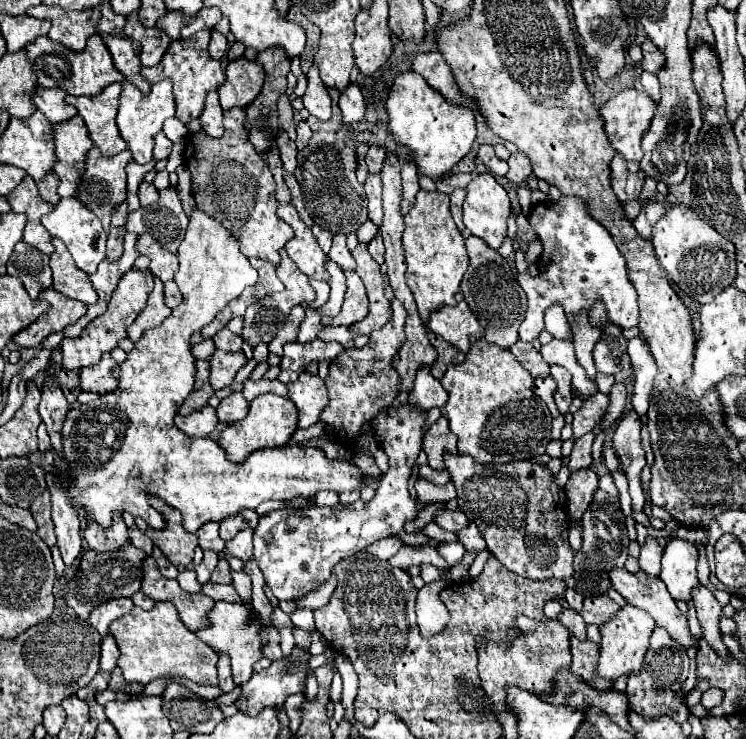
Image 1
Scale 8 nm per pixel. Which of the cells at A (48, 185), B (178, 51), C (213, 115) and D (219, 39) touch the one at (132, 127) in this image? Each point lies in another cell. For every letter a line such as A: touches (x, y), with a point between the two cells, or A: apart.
A: apart
B: touches (171, 90)
C: apart
D: apart

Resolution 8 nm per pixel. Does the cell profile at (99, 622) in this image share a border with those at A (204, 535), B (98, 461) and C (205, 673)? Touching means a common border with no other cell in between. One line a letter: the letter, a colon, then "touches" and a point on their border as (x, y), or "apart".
A: apart
B: apart
C: touches (119, 617)

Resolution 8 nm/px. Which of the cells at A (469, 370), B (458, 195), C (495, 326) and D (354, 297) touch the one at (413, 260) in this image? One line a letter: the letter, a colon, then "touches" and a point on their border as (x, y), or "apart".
A: apart
B: touches (452, 216)
C: touches (468, 263)
D: apart

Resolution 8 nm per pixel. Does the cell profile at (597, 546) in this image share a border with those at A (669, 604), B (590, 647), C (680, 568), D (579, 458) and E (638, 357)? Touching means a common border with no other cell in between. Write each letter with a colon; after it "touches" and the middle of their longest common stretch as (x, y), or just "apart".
A: touches (609, 571)
B: apart
C: apart
D: apart
E: apart

